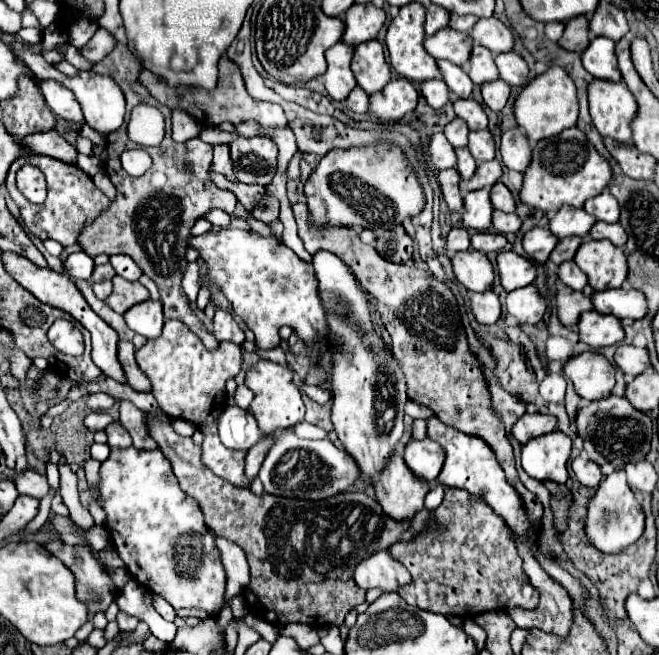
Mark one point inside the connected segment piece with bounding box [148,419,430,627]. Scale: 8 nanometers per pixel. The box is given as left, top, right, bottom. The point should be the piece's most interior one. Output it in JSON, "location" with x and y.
{"location":[287,541]}

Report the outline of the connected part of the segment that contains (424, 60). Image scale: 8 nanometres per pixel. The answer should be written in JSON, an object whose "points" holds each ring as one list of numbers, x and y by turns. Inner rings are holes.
{"points":[[412,1,400,9,400,13,392,19,388,33,386,33,386,45,388,45,392,67,402,77,406,77,410,81,418,81,418,83,422,83,426,79,442,79,436,59,432,55,428,55,424,49,424,37,426,37,424,35,424,15,426,15,426,9,422,5,418,5,416,1]]}

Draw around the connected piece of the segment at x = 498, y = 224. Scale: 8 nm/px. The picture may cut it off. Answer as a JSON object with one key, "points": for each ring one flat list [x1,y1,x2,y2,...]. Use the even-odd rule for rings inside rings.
{"points":[[494,211,494,215,492,215,492,227,494,227,494,231,496,233,508,233,508,231,512,231,512,233,518,233,518,229,520,229,520,225,522,225,522,221,520,221,520,217,516,215,516,213,502,213,502,211]]}

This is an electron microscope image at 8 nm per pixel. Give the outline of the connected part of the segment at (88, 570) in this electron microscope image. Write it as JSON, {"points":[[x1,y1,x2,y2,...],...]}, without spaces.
{"points":[[54,539,46,549,58,557,76,577,76,591,82,601,88,601,90,617,98,611,106,611,116,599,118,589,114,587,110,575,98,565,88,547,72,547]]}

